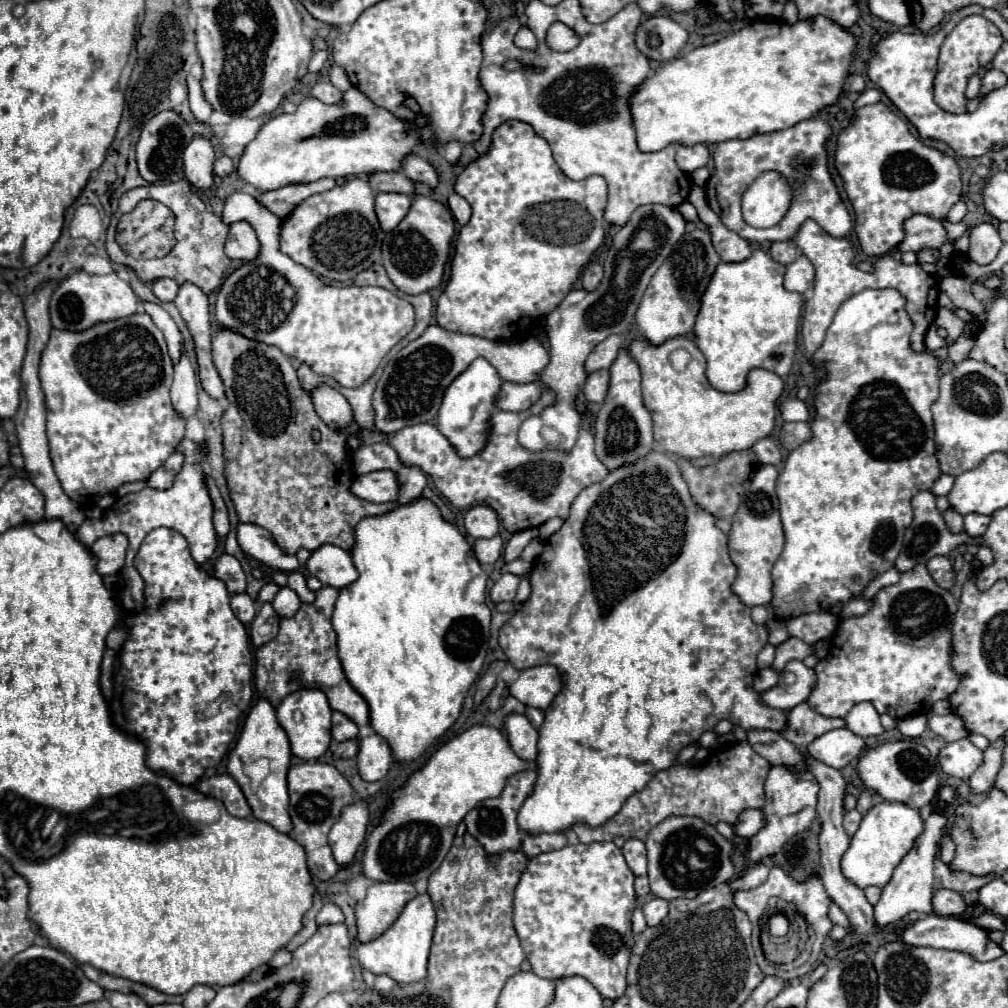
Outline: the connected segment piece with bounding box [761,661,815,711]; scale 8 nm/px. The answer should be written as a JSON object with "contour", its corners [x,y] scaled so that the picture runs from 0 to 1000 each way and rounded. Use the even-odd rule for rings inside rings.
{"contour":[[[785,656],[785,662],[775,666],[775,674],[769,682],[755,688],[755,695],[761,701],[783,705],[791,697],[801,695],[805,682],[809,678],[807,664],[799,662],[795,656]],[[781,664],[785,664],[785,674],[781,674]]]}

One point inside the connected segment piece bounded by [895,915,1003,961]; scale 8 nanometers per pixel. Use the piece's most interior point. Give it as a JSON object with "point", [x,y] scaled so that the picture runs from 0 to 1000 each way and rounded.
{"point":[926,924]}

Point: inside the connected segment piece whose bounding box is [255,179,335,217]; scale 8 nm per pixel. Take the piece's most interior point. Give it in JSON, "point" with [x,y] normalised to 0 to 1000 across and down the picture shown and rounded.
{"point":[280,199]}

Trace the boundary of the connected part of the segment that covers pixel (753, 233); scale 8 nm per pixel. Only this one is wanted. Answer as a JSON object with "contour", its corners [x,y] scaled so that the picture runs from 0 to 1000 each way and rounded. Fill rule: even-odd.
{"contour":[[[807,116],[783,128],[775,128],[767,132],[751,132],[743,138],[723,138],[723,140],[711,142],[709,152],[707,152],[709,172],[699,184],[703,205],[713,213],[719,225],[723,225],[725,229],[733,231],[737,237],[747,239],[747,241],[785,237],[791,225],[801,215],[809,217],[822,233],[838,235],[844,229],[846,219],[822,172],[820,146],[818,146],[822,136],[824,136],[824,126],[814,116]],[[759,170],[771,170],[787,186],[787,201],[781,207],[779,215],[769,225],[751,227],[737,219],[735,195],[741,189],[741,186]]]}

